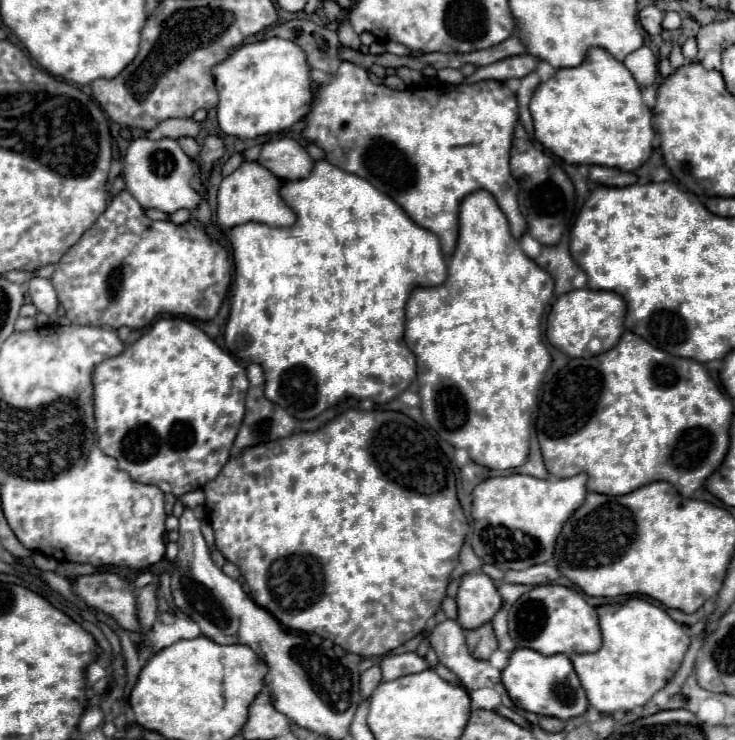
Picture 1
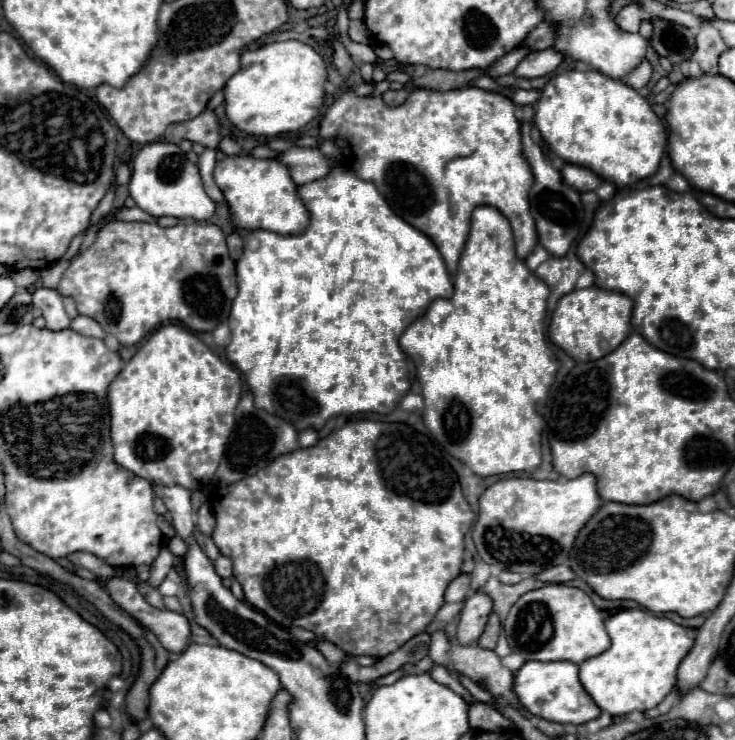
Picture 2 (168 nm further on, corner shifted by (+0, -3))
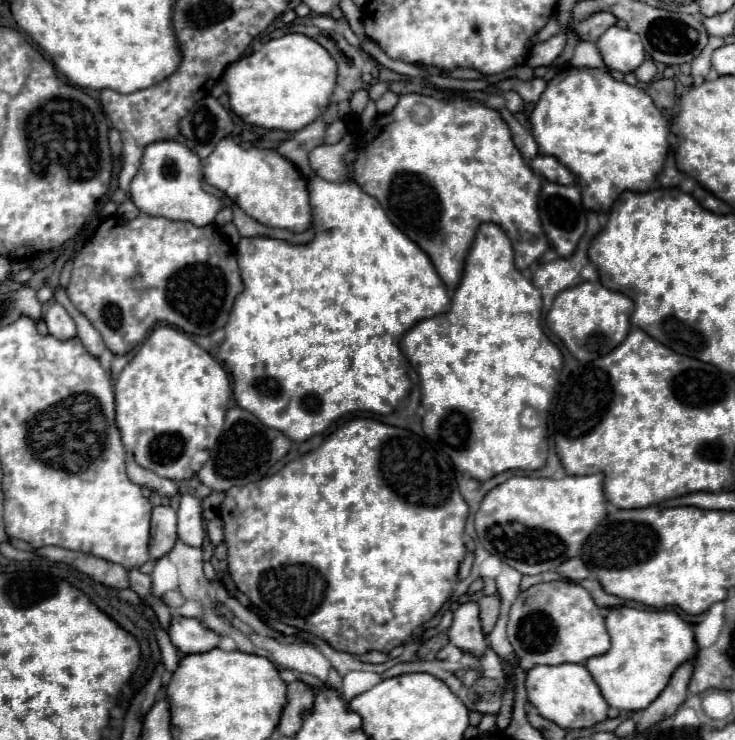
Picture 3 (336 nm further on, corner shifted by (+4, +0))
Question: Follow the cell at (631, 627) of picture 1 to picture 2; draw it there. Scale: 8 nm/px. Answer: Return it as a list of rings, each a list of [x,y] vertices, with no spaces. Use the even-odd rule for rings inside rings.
[[[623,609],[606,620],[612,646],[600,656],[580,664],[580,682],[600,710],[624,716],[634,710],[644,712],[658,706],[676,686],[676,670],[688,654],[698,628],[680,626],[666,616],[648,610]]]

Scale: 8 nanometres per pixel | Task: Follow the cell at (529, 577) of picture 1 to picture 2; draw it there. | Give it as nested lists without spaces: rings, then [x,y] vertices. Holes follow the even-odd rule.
[[[552,566],[552,568],[544,570],[542,574],[538,574],[538,578],[544,580],[544,582],[568,582],[574,576],[576,576],[574,570],[568,568],[568,566]]]

